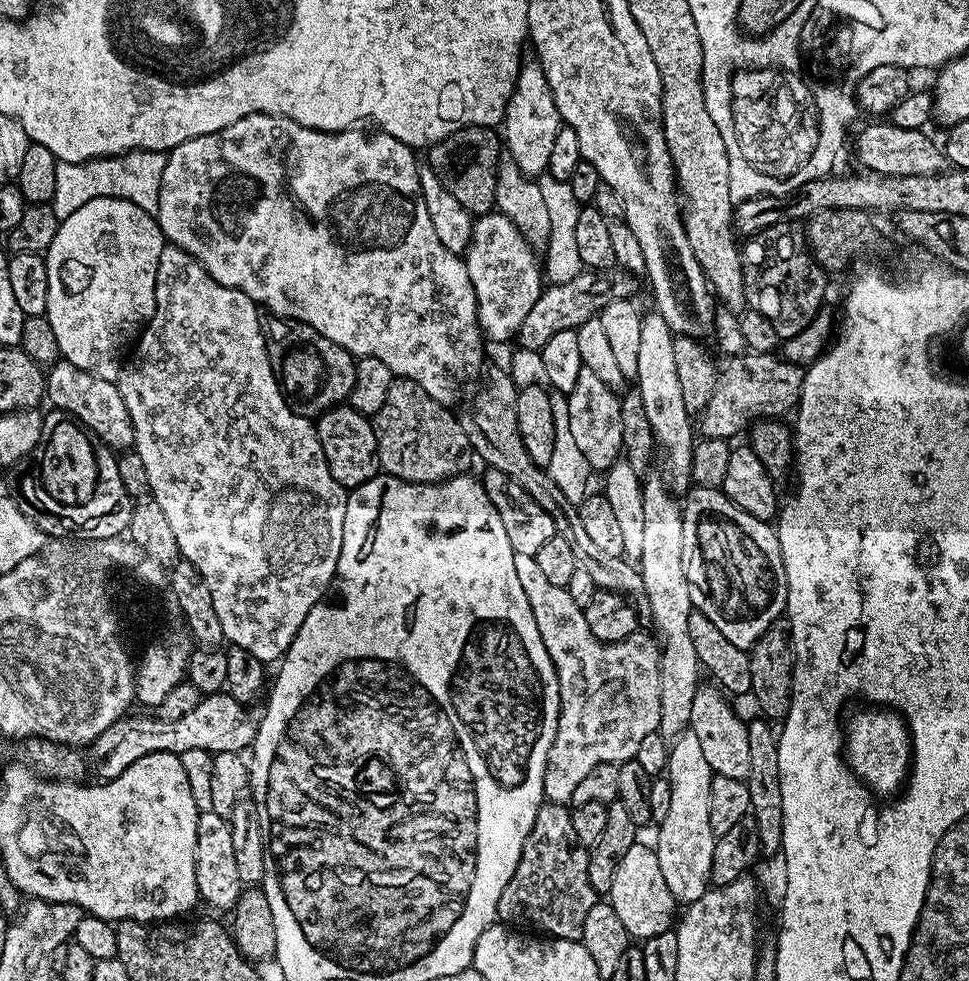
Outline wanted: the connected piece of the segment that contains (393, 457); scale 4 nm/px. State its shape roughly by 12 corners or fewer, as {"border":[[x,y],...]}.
{"border":[[393,379],[371,417],[381,469],[411,484],[469,471],[451,407]]}

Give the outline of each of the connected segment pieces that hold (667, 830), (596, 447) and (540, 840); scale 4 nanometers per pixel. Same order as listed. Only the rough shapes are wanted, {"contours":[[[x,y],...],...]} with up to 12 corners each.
{"contours":[[[698,734],[671,741],[670,811],[654,847],[670,894],[709,890],[716,835]],[[588,368],[567,393],[593,470],[622,456],[620,396]],[[546,802],[496,915],[582,938],[598,893],[571,811]]]}

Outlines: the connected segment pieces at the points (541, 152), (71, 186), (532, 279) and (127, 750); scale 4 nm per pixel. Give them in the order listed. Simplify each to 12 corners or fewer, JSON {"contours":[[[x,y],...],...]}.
{"contours":[[[539,63],[521,67],[502,140],[518,170],[547,173],[562,121]],[[167,152],[57,163],[57,220],[94,198],[155,214]],[[500,212],[462,259],[489,341],[517,335],[542,291],[537,253]],[[227,691],[182,718],[115,720],[86,752],[101,781],[155,752],[251,749],[261,713]]]}

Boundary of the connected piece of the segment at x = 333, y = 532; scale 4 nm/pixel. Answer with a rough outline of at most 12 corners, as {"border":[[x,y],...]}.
{"border":[[164,247],[118,387],[225,641],[287,652],[348,492],[258,305]]}

